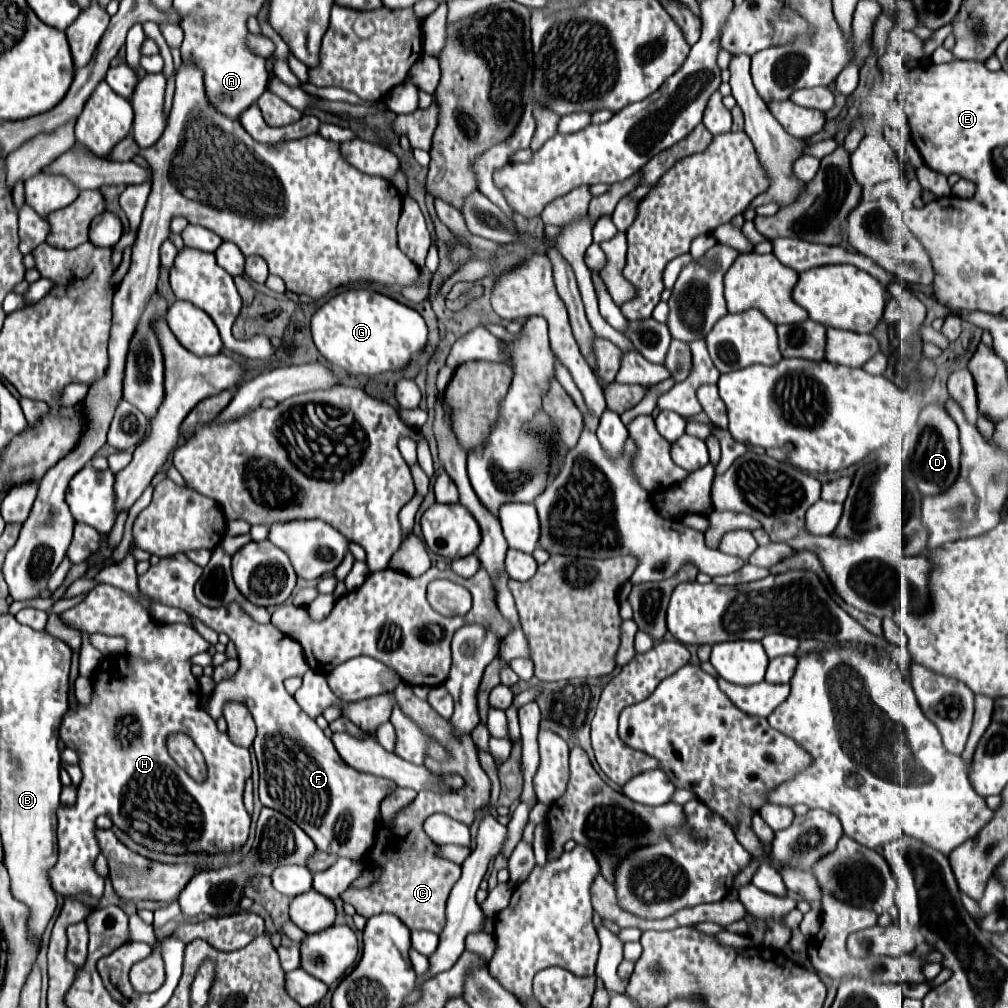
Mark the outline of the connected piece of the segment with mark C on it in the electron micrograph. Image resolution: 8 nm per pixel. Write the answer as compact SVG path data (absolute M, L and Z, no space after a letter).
M400 683L394 689L394 695L402 713L410 717L416 725L420 725L424 735L434 737L438 743L448 747L450 757L446 761L434 761L432 757L426 757L424 765L436 773L460 773L466 779L466 787L448 793L420 791L414 803L396 815L394 827L382 825L378 829L376 843L370 851L370 861L376 869L382 871L382 875L378 877L376 885L368 889L346 889L346 893L342 893L342 899L352 903L356 913L366 919L378 913L394 913L408 929L426 929L432 933L440 933L440 929L444 927L446 899L454 883L460 879L460 867L436 857L436 845L422 831L422 823L432 813L446 813L470 825L474 821L474 813L486 807L490 801L490 781L478 763L476 745L472 737L454 737L450 723L440 717L426 701L418 699L408 683Z

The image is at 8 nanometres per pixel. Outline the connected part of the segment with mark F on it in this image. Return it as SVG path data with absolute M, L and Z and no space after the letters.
M176 553L162 557L158 565L152 565L144 575L140 575L140 591L156 603L178 607L214 631L226 633L236 645L240 669L234 677L216 683L208 703L208 715L218 721L228 701L246 703L258 727L256 759L262 805L290 817L320 851L348 857L352 861L364 861L380 825L380 803L396 789L396 783L346 765L332 741L320 727L316 727L316 721L306 717L294 697L288 695L284 679L308 671L300 643L278 631L272 623L260 625L252 621L238 605L216 609L200 605L194 595L194 585L200 575L202 569L196 563L192 563L184 553Z

